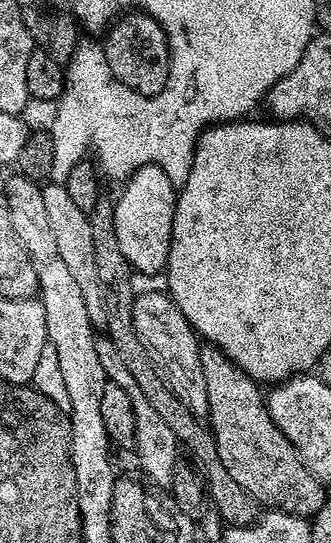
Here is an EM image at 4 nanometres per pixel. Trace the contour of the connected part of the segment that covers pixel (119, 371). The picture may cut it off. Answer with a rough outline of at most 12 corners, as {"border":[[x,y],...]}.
{"border":[[109,337],[96,355],[136,415],[133,452],[151,486],[169,487],[180,464],[172,427],[120,363]]}

